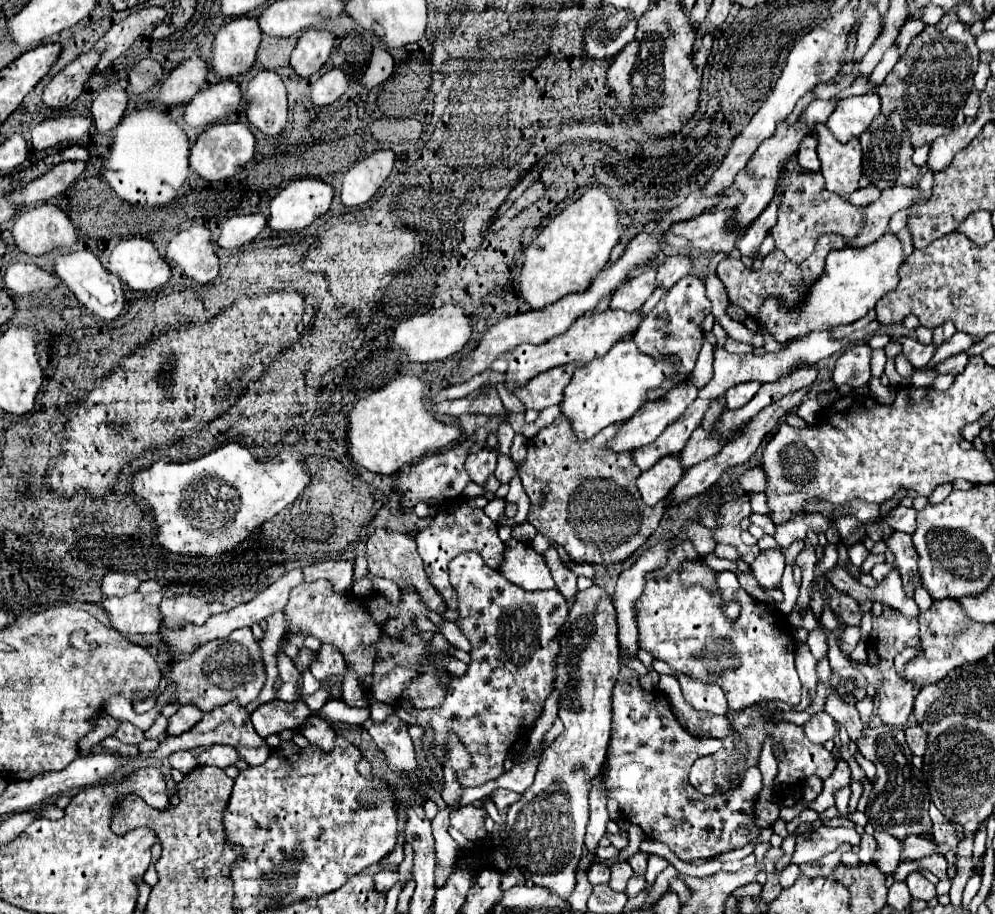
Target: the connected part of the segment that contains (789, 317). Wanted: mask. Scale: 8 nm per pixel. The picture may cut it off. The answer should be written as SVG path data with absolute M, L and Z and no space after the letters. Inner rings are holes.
M891 232L883 234L873 244L853 250L853 248L841 248L833 250L827 256L825 272L821 274L819 282L815 282L815 290L811 290L811 298L807 300L807 306L799 310L799 314L783 314L775 302L763 302L759 318L763 318L769 326L767 332L775 336L777 342L789 342L791 338L799 338L803 334L809 334L811 330L825 330L833 326L851 324L859 318L863 318L869 310L875 308L877 300L883 298L887 292L895 290L899 284L899 266L903 264L903 244L899 238Z

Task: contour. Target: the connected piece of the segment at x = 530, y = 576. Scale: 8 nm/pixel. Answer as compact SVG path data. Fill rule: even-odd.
M509 540L507 542L507 562L499 570L509 582L521 586L523 590L557 590L555 580L549 574L545 558L537 554L527 542Z

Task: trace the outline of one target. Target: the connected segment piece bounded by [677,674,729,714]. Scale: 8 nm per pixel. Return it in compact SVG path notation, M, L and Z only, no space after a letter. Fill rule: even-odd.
M677 674L677 680L681 682L681 690L685 700L697 708L697 710L709 710L715 714L727 714L727 700L723 690L717 684L707 684L701 682L693 676L685 676L685 674Z

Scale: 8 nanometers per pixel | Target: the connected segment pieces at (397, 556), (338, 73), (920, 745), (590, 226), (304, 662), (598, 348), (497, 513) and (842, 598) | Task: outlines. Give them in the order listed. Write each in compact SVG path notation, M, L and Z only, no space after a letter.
M431 516L427 518L419 518L417 522L417 528L413 532L399 532L399 530L387 530L387 528L379 528L375 530L373 536L369 536L367 540L367 562L369 562L369 572L375 574L375 576L381 576L381 578L389 578L393 582L401 580L401 578L409 578L415 588L419 590L423 602L427 602L427 606L437 612L437 614L443 614L447 612L447 602L445 598L439 594L439 590L429 582L425 570L423 570L423 562L417 554L417 548L415 548L415 536L419 530L425 530L427 526L431 524Z
M327 70L311 84L311 102L315 106L333 104L347 90L347 82L343 70Z
M909 726L905 730L905 736L907 736L907 742L909 742L909 748L915 756L923 756L925 750L927 750L927 732L921 728L921 726Z
M601 186L589 188L529 244L519 286L523 300L529 302L531 308L543 308L575 290L585 290L591 278L609 262L609 254L621 238L621 228L617 198L609 196Z
M301 648L301 650L299 650L299 656L297 656L293 662L303 670L303 668L307 668L313 660L315 660L315 652L309 650L309 648Z
M607 308L599 314L589 314L583 318L577 318L577 322L571 324L571 328L555 338L551 338L549 342L543 344L521 344L515 350L509 352L509 368L505 372L505 388L509 392L513 392L515 388L525 386L535 374L541 374L541 370L549 370L551 366L563 366L563 364L587 364L595 358L605 356L611 346L619 340L623 340L625 336L633 336L635 330L639 328L639 324L645 320L645 314L641 312L625 312L625 310L613 310Z
M495 498L495 500L491 500L491 502L483 508L483 512L485 512L487 516L491 516L493 522L499 522L499 520L503 518L503 508L505 508L505 498Z
M827 582L827 592L829 592L829 598L831 598L831 608L835 610L835 614L847 624L847 626L853 626L853 624L859 624L861 620L861 614L859 614L859 604L849 596L849 594L843 594L843 592L837 592L829 582Z

